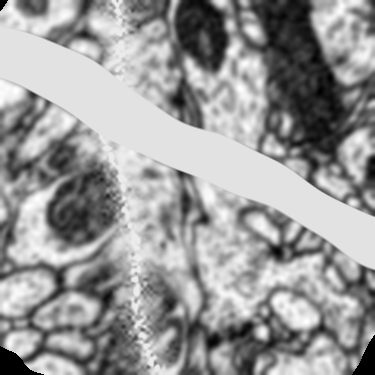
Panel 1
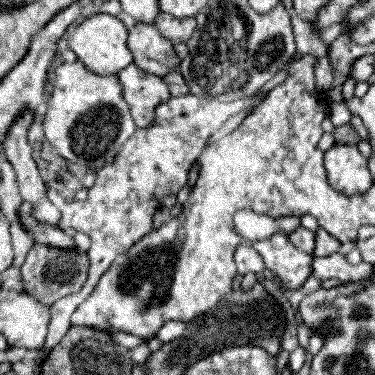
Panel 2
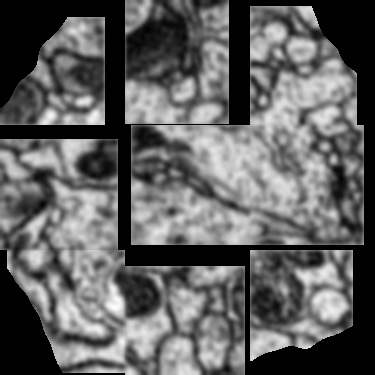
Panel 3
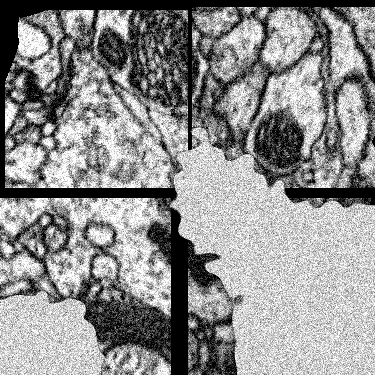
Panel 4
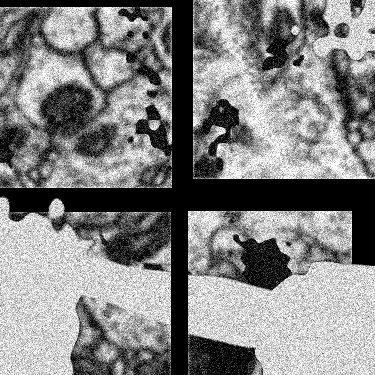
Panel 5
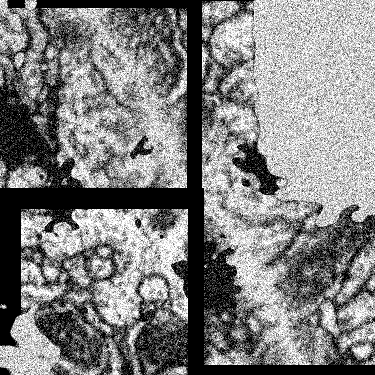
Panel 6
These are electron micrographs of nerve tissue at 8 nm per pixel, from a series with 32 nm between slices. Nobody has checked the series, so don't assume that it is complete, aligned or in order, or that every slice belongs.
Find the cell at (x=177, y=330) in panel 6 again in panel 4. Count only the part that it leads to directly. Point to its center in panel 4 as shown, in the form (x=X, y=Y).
(x=117, y=317)

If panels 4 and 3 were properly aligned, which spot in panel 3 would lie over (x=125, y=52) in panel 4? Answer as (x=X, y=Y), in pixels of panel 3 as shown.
(x=290, y=258)

